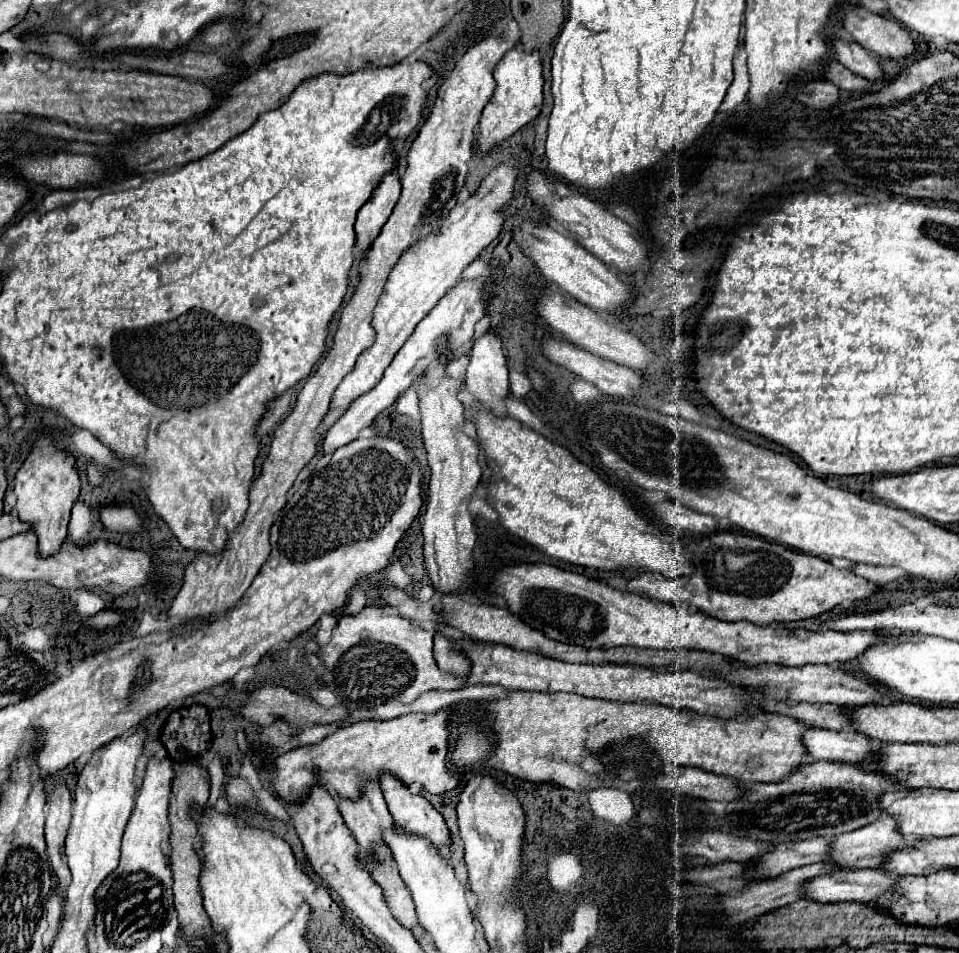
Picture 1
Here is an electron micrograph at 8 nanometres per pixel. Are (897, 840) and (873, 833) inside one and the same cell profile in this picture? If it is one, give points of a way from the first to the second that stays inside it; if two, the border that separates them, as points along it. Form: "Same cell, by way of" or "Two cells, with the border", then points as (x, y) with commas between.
Same cell, by way of (885, 835)

